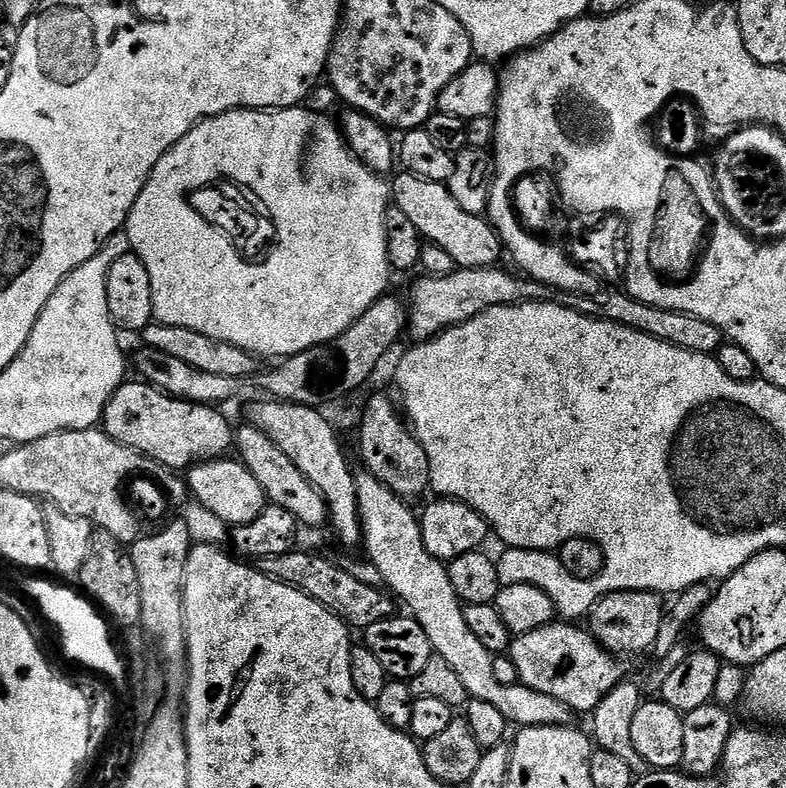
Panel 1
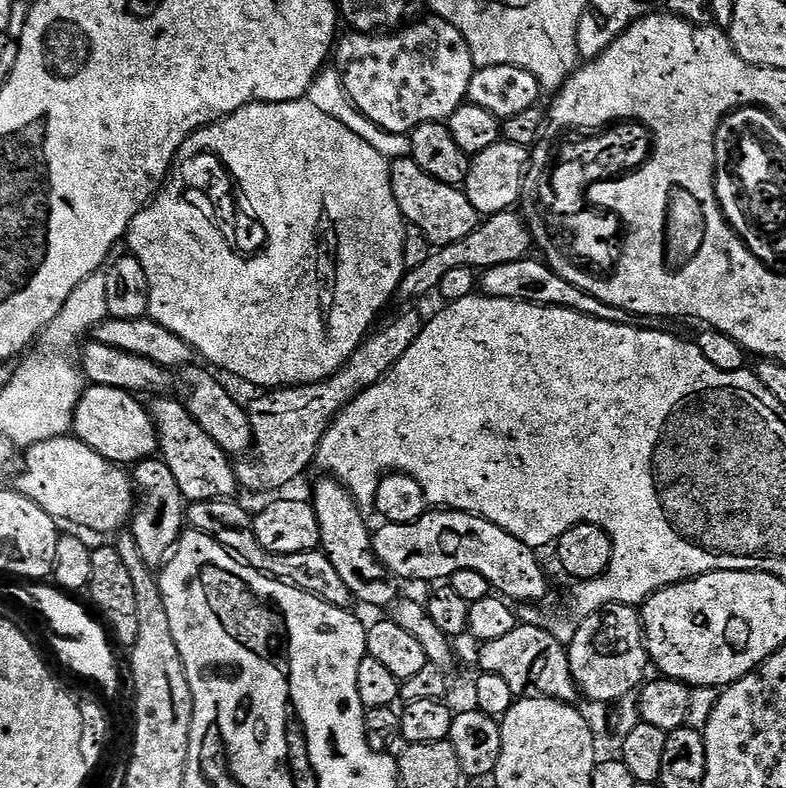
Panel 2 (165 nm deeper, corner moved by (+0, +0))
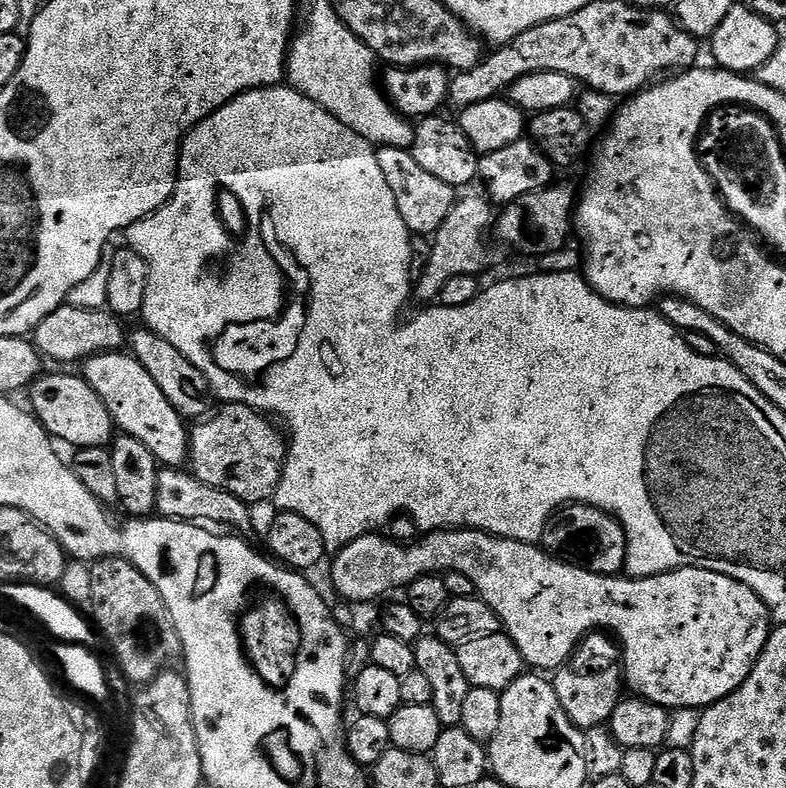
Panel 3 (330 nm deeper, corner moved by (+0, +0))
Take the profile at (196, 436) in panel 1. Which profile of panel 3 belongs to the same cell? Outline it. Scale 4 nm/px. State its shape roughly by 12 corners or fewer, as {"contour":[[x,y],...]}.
{"contour":[[83,375],[31,385],[31,411],[72,450],[108,448],[112,415]]}

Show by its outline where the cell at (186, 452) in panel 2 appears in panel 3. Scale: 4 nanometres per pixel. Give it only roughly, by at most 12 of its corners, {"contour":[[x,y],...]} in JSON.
{"contour":[[135,356],[83,361],[123,435],[164,468],[189,463],[189,425]]}

